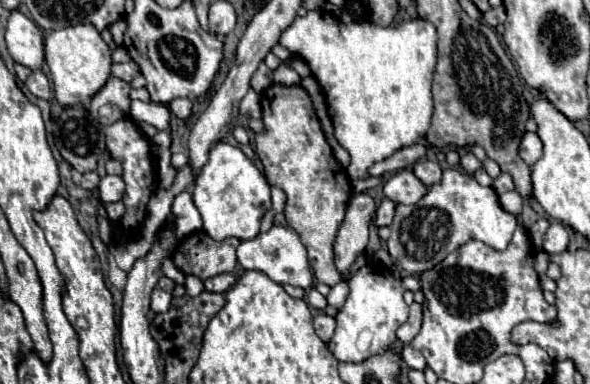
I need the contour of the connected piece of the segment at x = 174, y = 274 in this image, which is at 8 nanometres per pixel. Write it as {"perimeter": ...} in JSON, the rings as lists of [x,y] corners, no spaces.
{"perimeter":[[[166,257],[166,259],[162,261],[162,273],[164,273],[166,277],[170,277],[174,283],[184,283],[184,273],[174,265],[174,261],[172,261],[170,257]]]}

